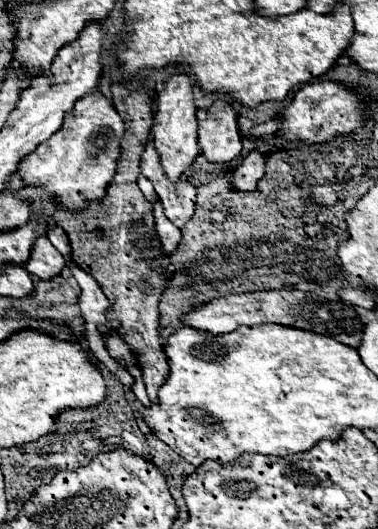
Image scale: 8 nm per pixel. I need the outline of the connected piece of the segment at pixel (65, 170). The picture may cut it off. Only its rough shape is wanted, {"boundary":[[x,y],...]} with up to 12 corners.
{"boundary":[[101,91],[21,161],[65,209],[105,197],[123,121]]}

